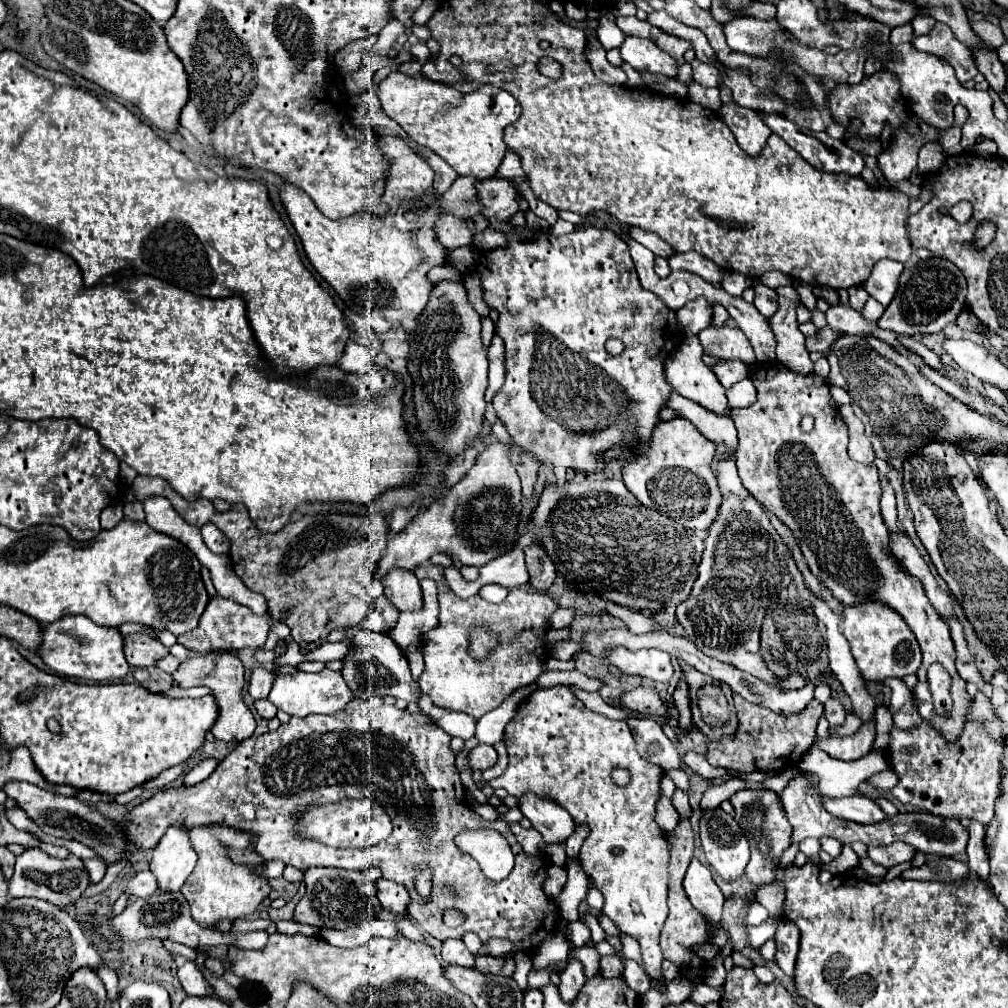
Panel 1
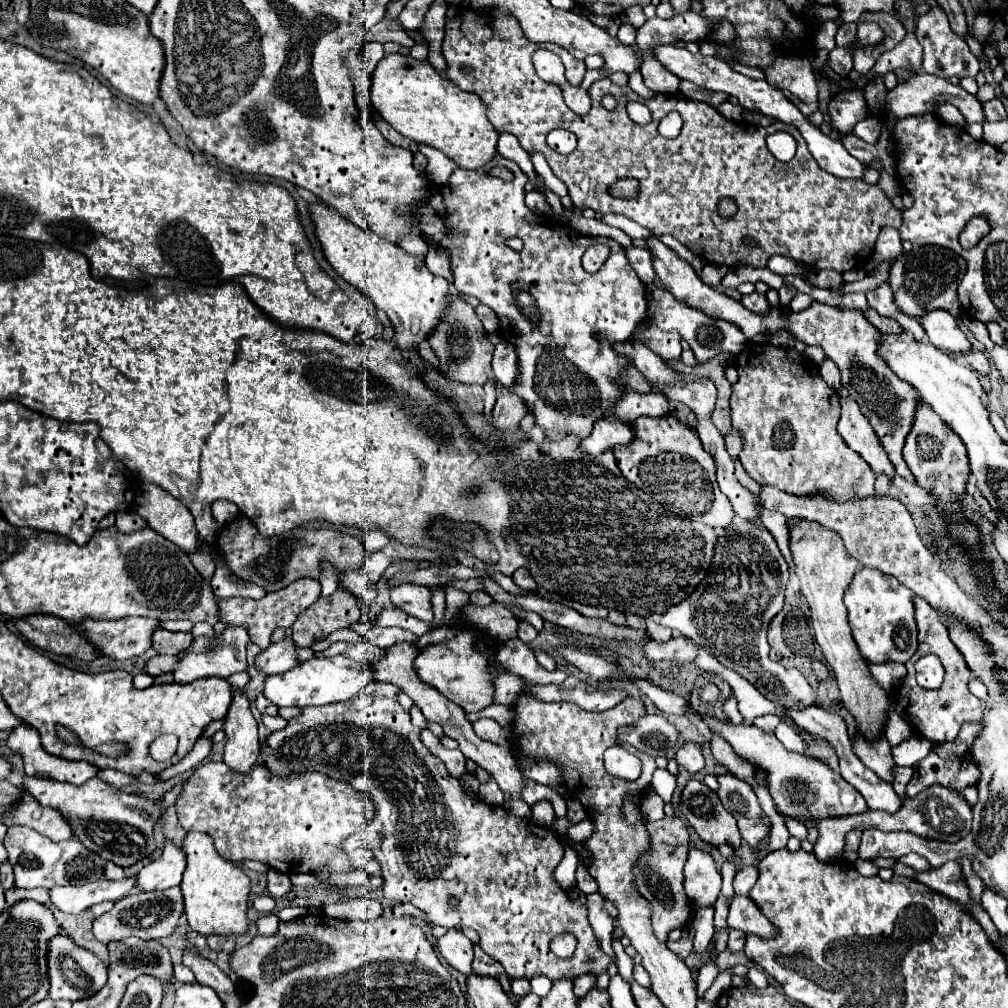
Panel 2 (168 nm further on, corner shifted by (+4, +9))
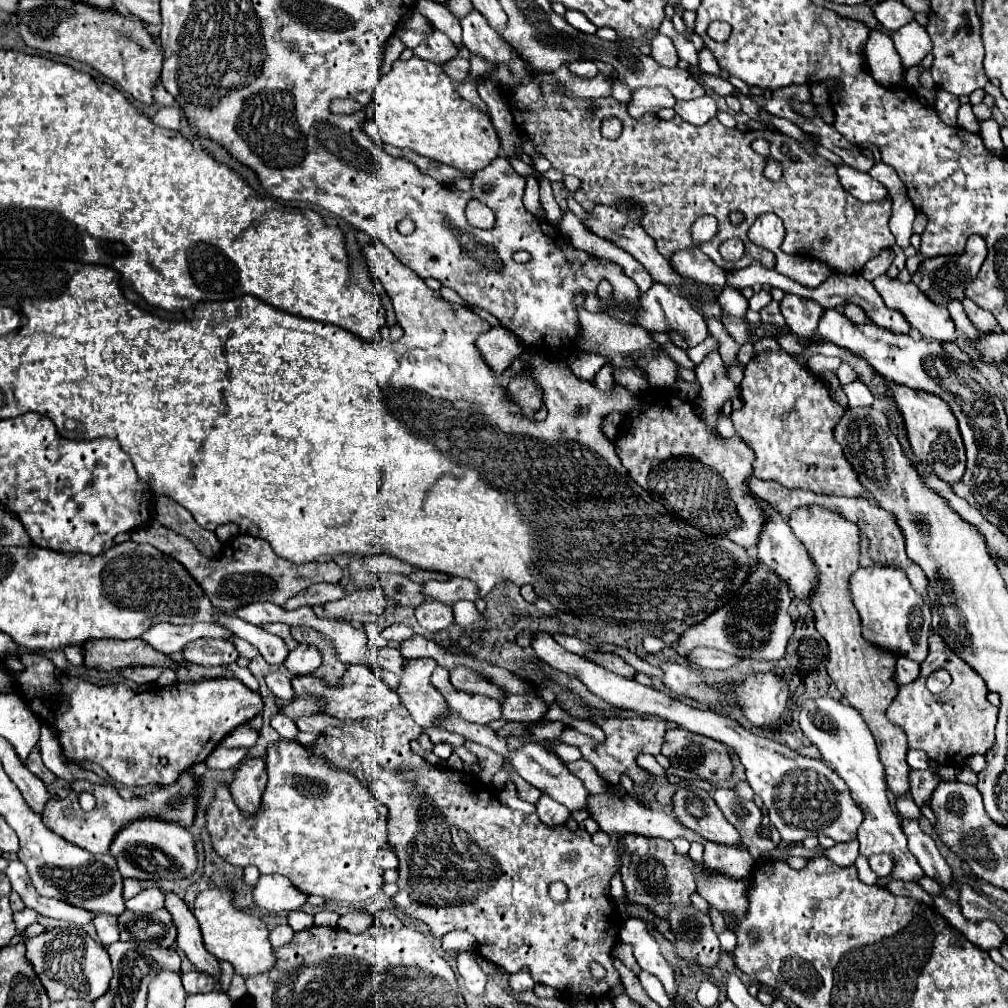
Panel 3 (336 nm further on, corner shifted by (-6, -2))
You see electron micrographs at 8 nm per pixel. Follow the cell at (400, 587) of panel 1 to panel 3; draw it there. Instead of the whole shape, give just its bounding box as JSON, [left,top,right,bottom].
[415,600,453,632]

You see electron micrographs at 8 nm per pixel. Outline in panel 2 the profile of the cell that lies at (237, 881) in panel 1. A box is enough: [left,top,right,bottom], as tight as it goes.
[181,833,251,937]

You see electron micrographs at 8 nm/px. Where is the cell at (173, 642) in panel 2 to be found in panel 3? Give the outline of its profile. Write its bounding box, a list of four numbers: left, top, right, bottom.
[183,638,239,666]

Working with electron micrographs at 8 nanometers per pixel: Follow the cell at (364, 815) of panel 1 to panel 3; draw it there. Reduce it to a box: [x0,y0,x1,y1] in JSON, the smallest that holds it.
[205,740,387,904]

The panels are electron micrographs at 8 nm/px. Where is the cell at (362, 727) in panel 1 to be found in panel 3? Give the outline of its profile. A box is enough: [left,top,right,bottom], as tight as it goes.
[309,704,621,994]

